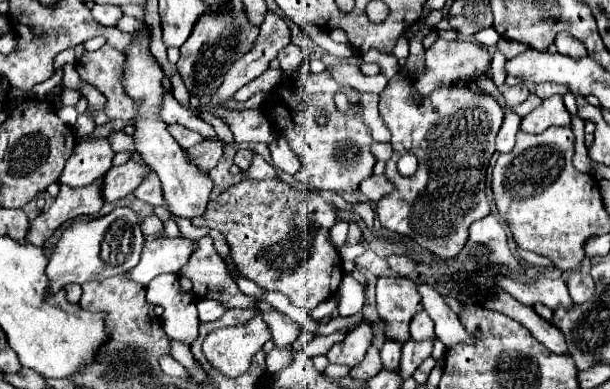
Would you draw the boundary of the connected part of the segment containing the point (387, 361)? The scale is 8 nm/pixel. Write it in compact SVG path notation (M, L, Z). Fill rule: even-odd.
M386 339L382 351L380 351L380 357L382 357L382 369L386 371L396 371L398 365L400 365L400 343L392 341L392 339Z

